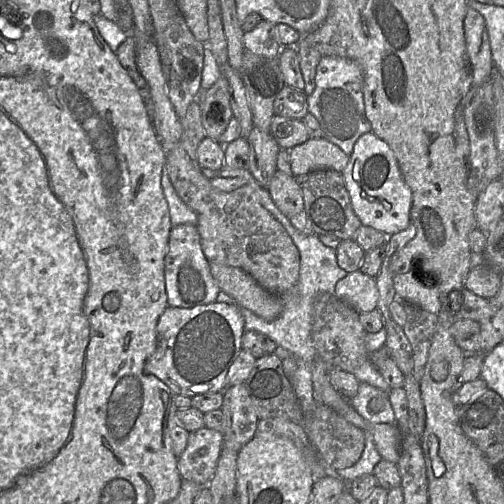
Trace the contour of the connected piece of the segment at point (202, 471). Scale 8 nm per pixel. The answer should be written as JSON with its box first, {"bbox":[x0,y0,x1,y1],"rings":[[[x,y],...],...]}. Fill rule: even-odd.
{"bbox":[177,426,222,486],"rings":[[[204,426],[190,432],[185,450],[177,457],[181,479],[208,486],[217,468],[222,448],[221,431]]]}

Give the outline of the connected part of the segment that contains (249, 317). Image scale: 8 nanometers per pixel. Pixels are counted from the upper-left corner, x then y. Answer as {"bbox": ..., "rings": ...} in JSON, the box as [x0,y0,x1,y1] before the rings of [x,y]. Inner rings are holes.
{"bbox":[240,215,348,411],"rings":[[[285,215],[278,216],[277,220],[285,228],[300,254],[299,280],[294,287],[281,295],[285,308],[275,320],[266,321],[243,307],[240,307],[240,311],[245,330],[257,331],[268,336],[277,346],[292,352],[299,358],[298,368],[294,372],[295,378],[291,378],[290,383],[300,399],[302,409],[307,411],[316,405],[311,374],[311,360],[318,355],[311,338],[313,301],[318,293],[334,293],[337,282],[346,277],[348,273],[338,265],[336,250],[324,245],[317,234],[304,234],[292,225],[290,219]]]}

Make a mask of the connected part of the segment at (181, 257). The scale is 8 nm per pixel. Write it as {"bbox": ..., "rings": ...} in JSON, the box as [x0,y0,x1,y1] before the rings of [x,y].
{"bbox":[164,224,220,308],"rings":[[[180,224],[171,229],[164,273],[168,306],[191,308],[213,303],[218,297],[220,288],[211,274],[210,263],[201,248],[195,225]]]}

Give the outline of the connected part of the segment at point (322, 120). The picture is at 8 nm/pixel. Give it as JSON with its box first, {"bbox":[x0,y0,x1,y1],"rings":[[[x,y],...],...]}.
{"bbox":[308,56,371,156],"rings":[[[323,56],[316,70],[316,85],[308,96],[308,113],[318,120],[323,138],[337,145],[348,156],[353,152],[359,137],[371,132],[364,104],[364,74],[360,65],[350,59],[337,56]]]}

